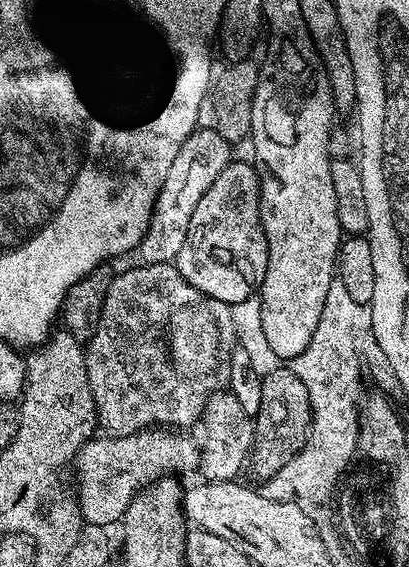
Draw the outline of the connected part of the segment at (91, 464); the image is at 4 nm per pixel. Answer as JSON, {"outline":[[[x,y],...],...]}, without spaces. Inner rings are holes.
{"outline":[[[145,429],[121,439],[93,437],[82,444],[74,460],[74,471],[76,467],[76,475],[80,478],[80,491],[78,487],[80,515],[89,527],[111,528],[111,523],[119,524],[123,520],[126,509],[132,504],[133,499],[157,479],[180,473],[176,471],[195,472],[199,466],[200,448],[197,447],[195,438],[188,433],[177,433],[172,429]]]}

